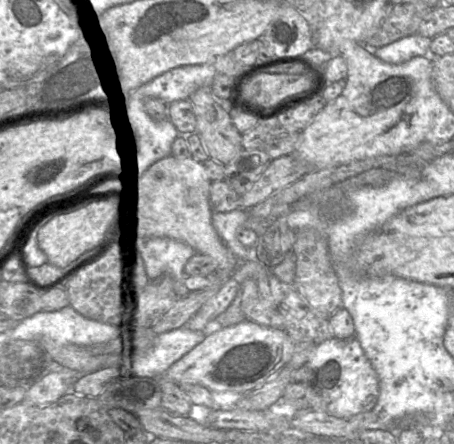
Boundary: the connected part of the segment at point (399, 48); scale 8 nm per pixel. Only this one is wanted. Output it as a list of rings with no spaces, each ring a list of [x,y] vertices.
[[[413,34],[403,37],[388,45],[371,49],[375,56],[384,62],[400,64],[417,56],[431,56],[430,44],[432,38]]]

